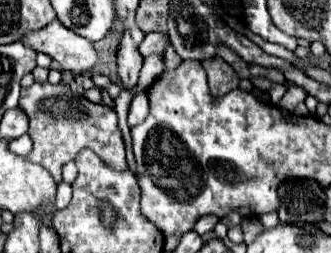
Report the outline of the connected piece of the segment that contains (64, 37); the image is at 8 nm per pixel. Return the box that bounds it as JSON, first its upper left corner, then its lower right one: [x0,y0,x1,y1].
[20,20,98,74]

